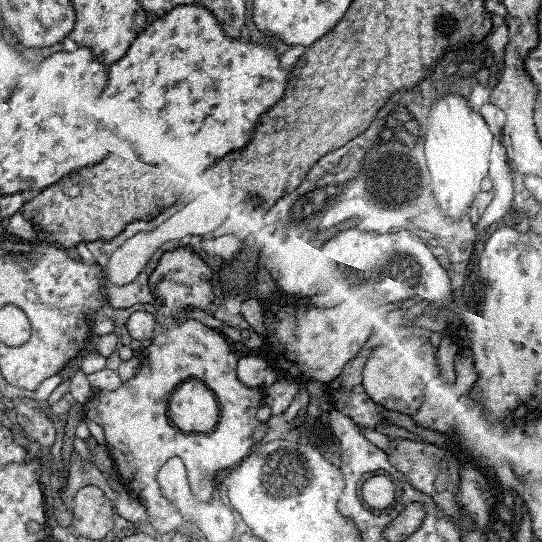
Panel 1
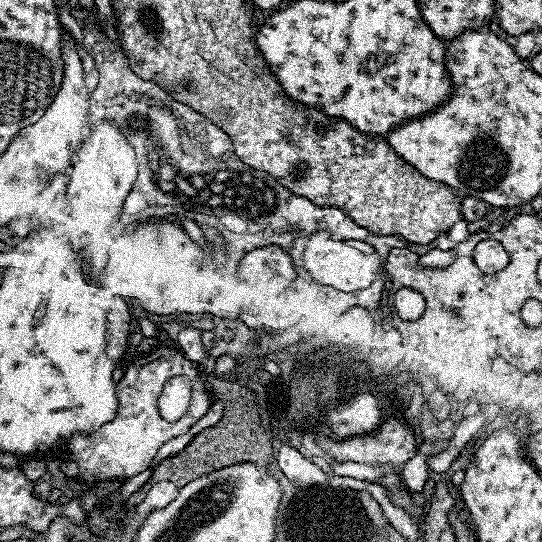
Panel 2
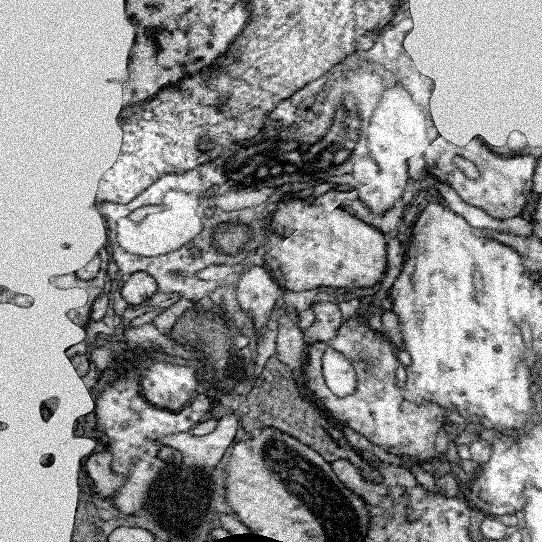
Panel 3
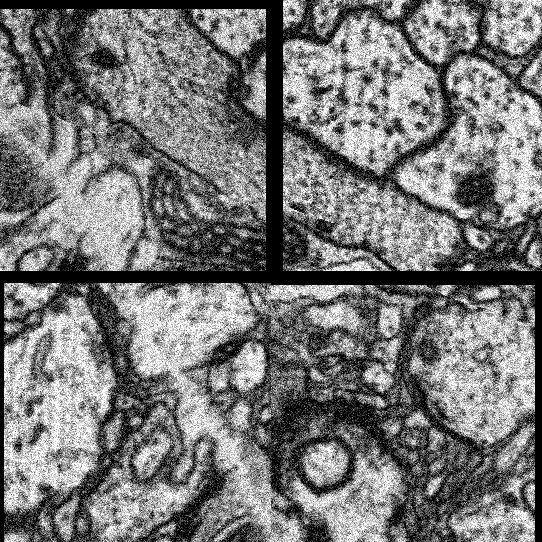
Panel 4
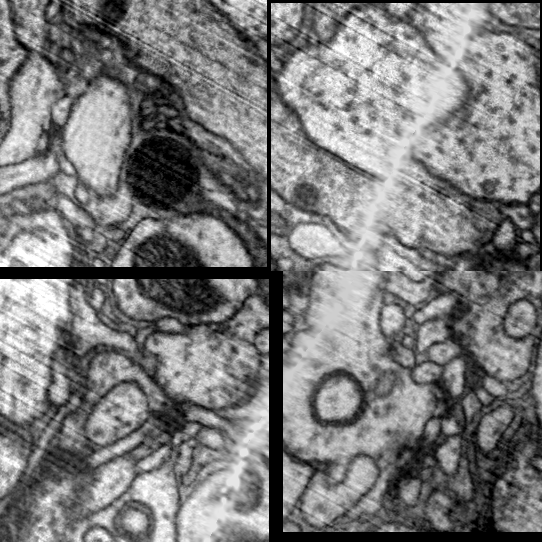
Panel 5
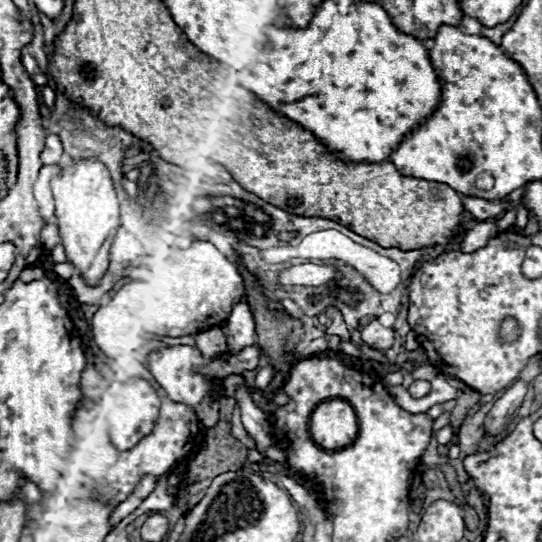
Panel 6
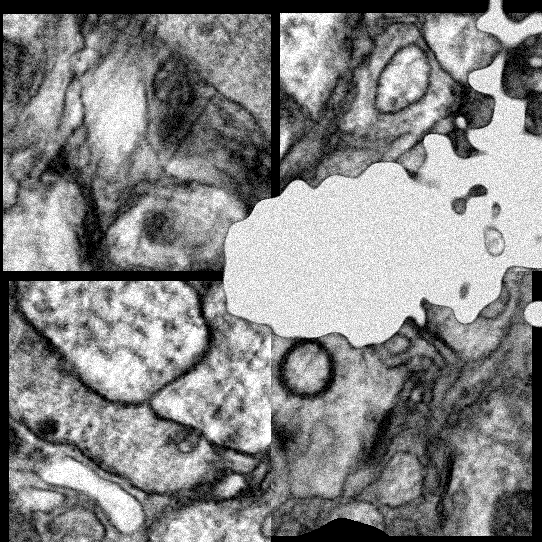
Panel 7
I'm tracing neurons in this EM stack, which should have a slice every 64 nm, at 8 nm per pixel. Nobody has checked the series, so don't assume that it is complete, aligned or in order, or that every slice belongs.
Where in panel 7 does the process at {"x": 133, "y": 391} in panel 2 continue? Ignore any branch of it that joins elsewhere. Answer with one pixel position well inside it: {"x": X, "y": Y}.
{"x": 444, "y": 98}

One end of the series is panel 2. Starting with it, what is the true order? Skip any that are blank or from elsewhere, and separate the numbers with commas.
2, 3, 4, 6, 7, 1, 5

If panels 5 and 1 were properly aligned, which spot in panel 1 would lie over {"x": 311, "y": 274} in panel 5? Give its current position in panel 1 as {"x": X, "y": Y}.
{"x": 217, "y": 263}

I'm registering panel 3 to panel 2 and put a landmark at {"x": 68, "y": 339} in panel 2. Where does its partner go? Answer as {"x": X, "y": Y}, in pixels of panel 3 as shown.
{"x": 450, "y": 321}

